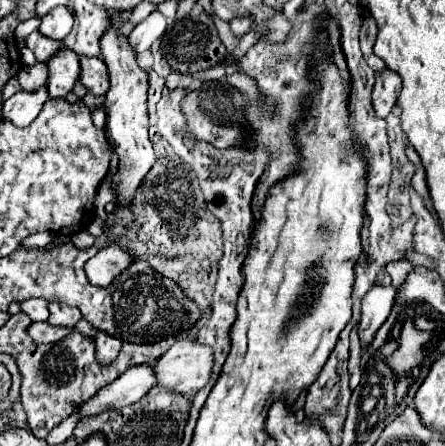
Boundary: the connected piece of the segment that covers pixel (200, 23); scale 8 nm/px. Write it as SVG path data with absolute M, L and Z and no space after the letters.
M201 12L197 18L187 16L187 18L181 18L175 24L171 24L167 28L167 32L161 36L161 52L163 52L165 60L169 62L169 66L181 74L193 74L193 72L211 68L211 66L219 64L221 60L225 60L225 56L227 56L227 48L223 46L221 38L217 34L213 16L207 12Z

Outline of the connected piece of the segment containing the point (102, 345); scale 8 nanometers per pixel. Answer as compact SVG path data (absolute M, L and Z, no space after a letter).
M95 330L95 346L97 346L97 360L101 364L109 364L111 360L115 360L115 356L121 350L123 340L111 336L111 334L103 334L99 330Z

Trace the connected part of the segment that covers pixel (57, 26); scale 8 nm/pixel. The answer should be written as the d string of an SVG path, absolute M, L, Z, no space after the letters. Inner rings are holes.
M57 6L41 18L39 32L53 40L63 40L73 26L73 14L67 6Z

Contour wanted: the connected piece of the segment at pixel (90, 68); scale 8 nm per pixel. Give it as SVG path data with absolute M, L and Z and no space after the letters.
M81 58L79 80L95 96L103 96L109 90L107 66L101 58Z

